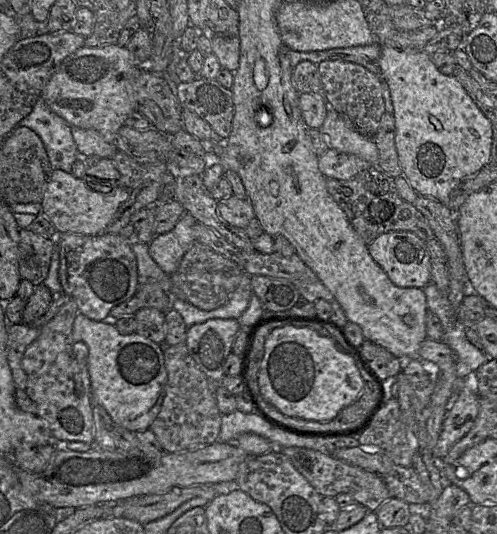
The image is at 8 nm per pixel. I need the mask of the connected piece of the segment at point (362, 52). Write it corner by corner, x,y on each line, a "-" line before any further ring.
378,42
363,46
333,48
329,50
308,52
287,49
287,56
289,57
290,64
293,69
303,60
311,61
316,65
324,60
340,60
360,64
379,78
383,79
379,65
380,54
381,45

